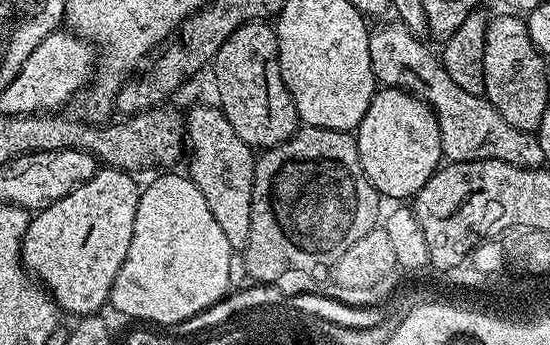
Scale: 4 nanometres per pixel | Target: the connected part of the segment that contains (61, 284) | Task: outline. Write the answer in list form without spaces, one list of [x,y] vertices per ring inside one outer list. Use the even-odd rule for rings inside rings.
[[[100,168],[90,180],[86,180],[86,184],[82,184],[78,188],[74,188],[74,192],[70,192],[66,196],[62,196],[62,200],[52,202],[50,208],[39,211],[29,221],[26,232],[24,233],[24,244],[20,247],[20,256],[24,264],[24,269],[35,281],[41,283],[45,290],[52,295],[53,302],[61,311],[64,310],[68,314],[76,314],[75,316],[96,316],[101,313],[100,309],[106,306],[106,303],[112,296],[112,285],[118,276],[118,268],[122,268],[122,260],[126,260],[126,248],[130,248],[130,240],[134,232],[134,216],[138,212],[138,200],[140,199],[141,187],[136,186],[136,182],[131,173],[126,170],[117,170],[115,168]]]

